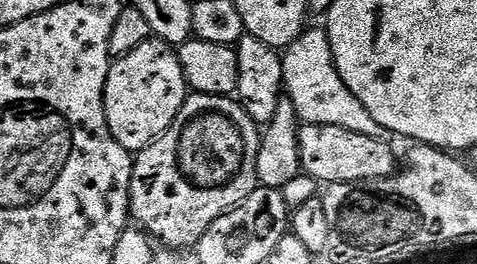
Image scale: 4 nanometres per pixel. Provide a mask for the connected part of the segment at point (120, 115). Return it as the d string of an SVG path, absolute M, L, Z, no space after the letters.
M150 37L109 65L105 112L113 135L131 153L150 147L175 121L185 103L187 82L181 56L164 39Z

